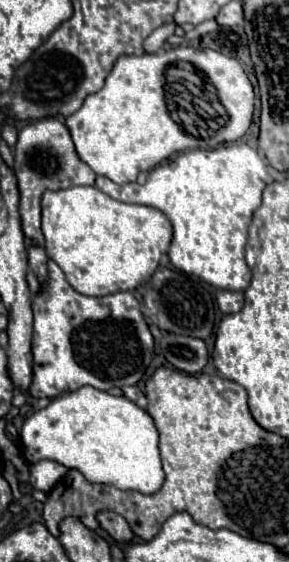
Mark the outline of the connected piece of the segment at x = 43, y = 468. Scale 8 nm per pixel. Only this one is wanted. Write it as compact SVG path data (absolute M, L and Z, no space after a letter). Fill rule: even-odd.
M41 460L37 464L31 466L31 486L35 490L41 492L49 492L63 476L67 474L67 468L61 466L59 462L51 462L51 460Z

